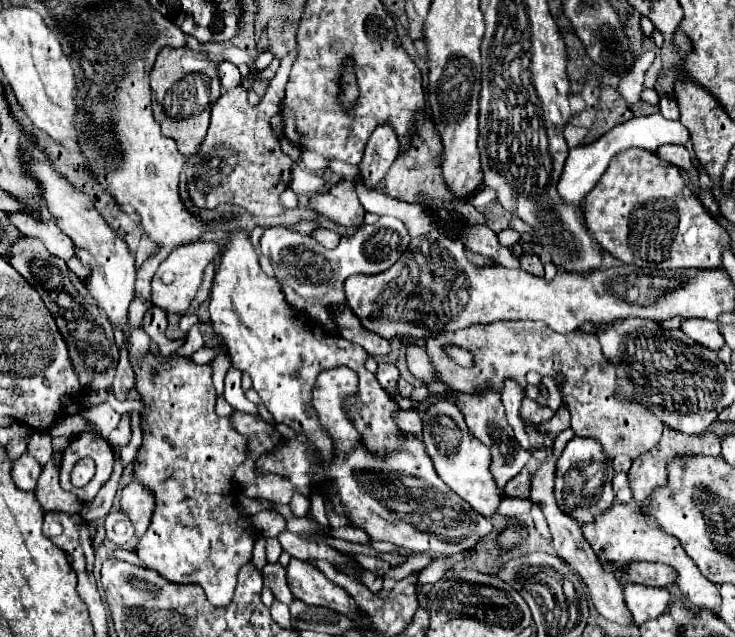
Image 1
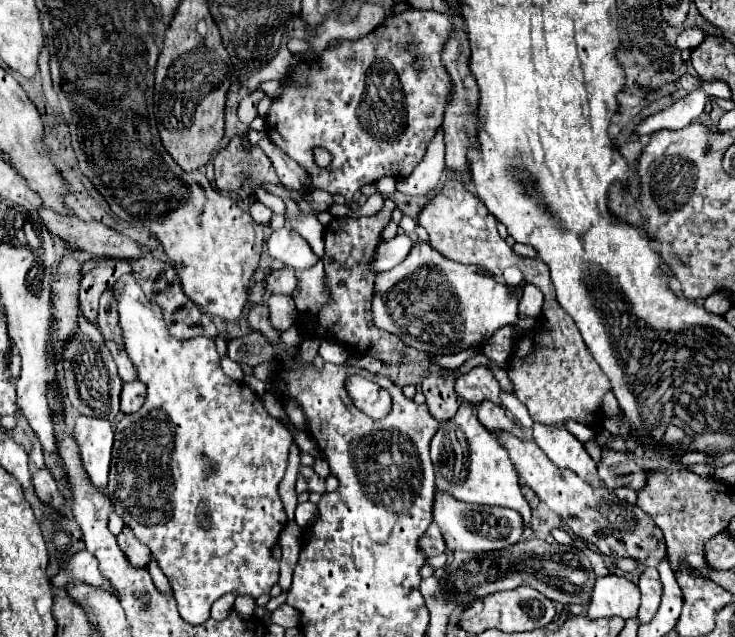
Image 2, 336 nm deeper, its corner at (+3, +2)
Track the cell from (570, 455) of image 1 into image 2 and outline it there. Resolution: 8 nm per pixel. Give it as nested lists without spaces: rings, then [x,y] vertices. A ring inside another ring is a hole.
[[[534,423],[534,441],[556,467],[573,471],[584,481],[596,475],[594,459],[586,453],[584,445],[564,427]]]

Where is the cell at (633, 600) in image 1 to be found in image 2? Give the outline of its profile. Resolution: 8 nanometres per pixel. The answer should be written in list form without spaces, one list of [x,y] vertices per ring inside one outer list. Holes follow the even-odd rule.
[[[598,577],[588,603],[588,617],[624,617],[634,619],[640,607],[640,589],[626,577]]]

